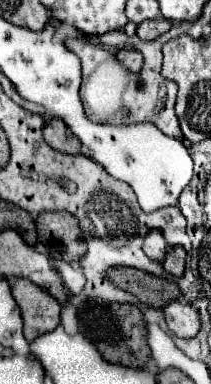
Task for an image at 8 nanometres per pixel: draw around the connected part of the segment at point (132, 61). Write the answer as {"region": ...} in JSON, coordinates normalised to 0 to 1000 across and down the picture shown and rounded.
{"region":[[[564,128],[555,154],[611,180],[611,185],[668,185],[678,169],[678,143],[640,128]]]}

